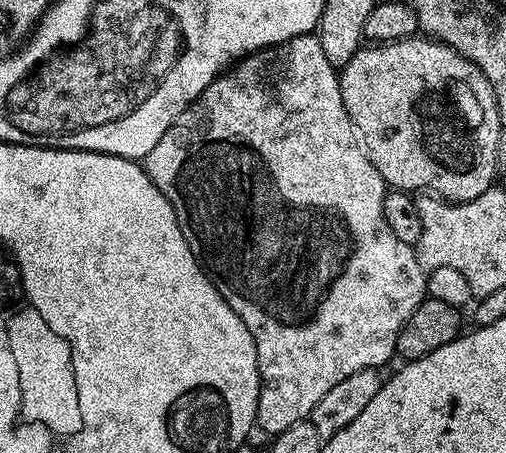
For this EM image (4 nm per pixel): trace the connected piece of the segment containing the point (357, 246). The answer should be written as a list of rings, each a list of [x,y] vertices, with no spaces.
[[[304,33],[290,41],[284,41],[278,45],[268,45],[266,49],[258,49],[257,52],[241,58],[232,67],[226,68],[178,115],[175,123],[171,123],[171,127],[167,127],[167,131],[163,131],[163,139],[159,139],[159,143],[155,143],[155,147],[151,147],[151,151],[143,158],[143,168],[145,174],[151,179],[151,183],[155,187],[159,187],[159,191],[165,196],[167,203],[171,203],[171,207],[175,211],[175,219],[183,231],[183,239],[187,239],[195,259],[201,264],[201,269],[209,276],[211,283],[219,291],[219,295],[223,295],[223,299],[227,299],[231,311],[235,311],[235,315],[239,315],[239,319],[243,319],[243,323],[247,323],[247,331],[251,331],[251,339],[255,339],[257,366],[261,376],[259,399],[257,400],[257,419],[255,422],[258,430],[262,429],[263,432],[269,433],[268,435],[276,435],[287,431],[287,427],[306,420],[309,412],[315,407],[315,403],[319,403],[319,399],[323,399],[323,395],[327,395],[327,391],[331,391],[331,387],[336,387],[342,379],[347,379],[347,375],[355,375],[355,371],[363,371],[364,369],[380,370],[382,368],[381,365],[387,364],[391,359],[394,360],[397,352],[397,336],[403,327],[403,323],[407,323],[407,319],[411,319],[415,307],[419,307],[419,303],[425,300],[427,296],[425,291],[427,270],[419,267],[419,259],[417,258],[414,246],[399,240],[391,231],[391,227],[387,227],[387,219],[383,219],[383,199],[387,192],[385,180],[379,175],[379,171],[375,171],[375,167],[365,153],[357,136],[357,131],[347,115],[347,107],[343,107],[341,78],[338,70],[333,69],[331,63],[327,63],[327,55],[323,55],[323,43],[319,43],[316,35]]]

